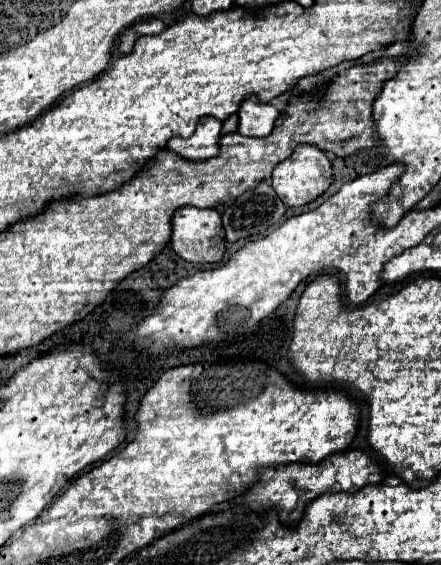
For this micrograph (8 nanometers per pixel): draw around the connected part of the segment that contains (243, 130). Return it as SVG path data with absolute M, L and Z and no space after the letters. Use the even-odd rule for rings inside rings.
M248 96L238 110L238 118L240 118L238 132L242 136L254 136L254 138L270 136L278 116L280 110L276 106L264 104L256 96Z

